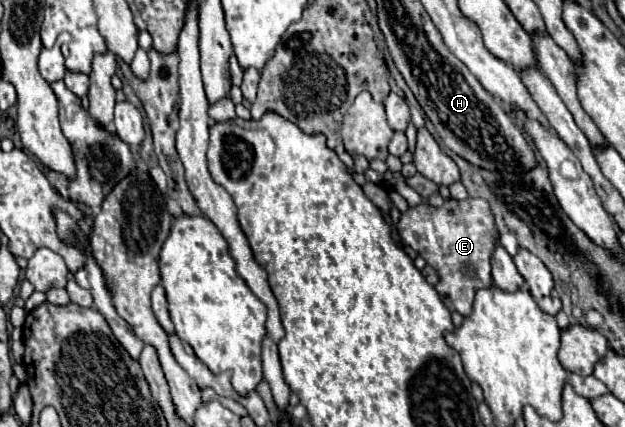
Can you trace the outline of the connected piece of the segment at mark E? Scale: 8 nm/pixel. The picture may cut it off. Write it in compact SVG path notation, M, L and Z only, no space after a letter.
M467 197L465 201L449 199L439 209L421 203L401 213L397 231L401 243L413 247L437 271L439 283L435 289L445 299L449 309L467 317L473 309L473 297L477 289L489 289L489 285L493 285L491 257L499 233L489 211L489 203L475 197Z

